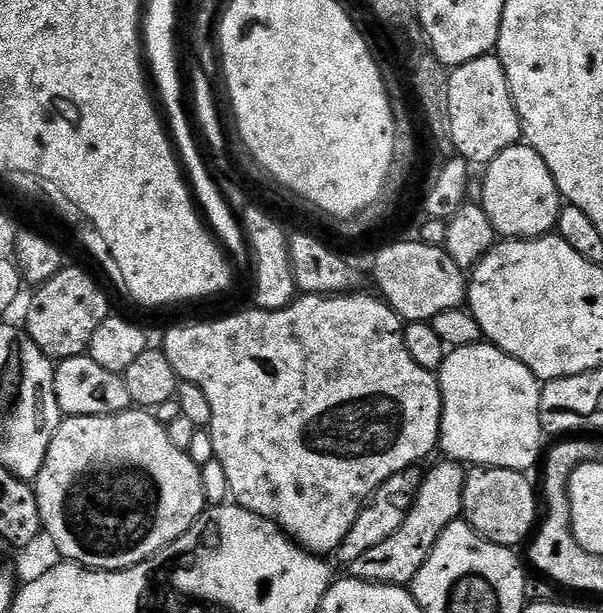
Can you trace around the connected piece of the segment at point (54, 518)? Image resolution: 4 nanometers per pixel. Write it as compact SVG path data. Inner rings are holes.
M130 409L114 415L92 415L91 417L74 415L62 422L53 435L51 445L47 449L47 457L43 461L43 469L37 474L35 480L37 504L44 534L46 536L49 534L53 538L53 543L57 546L62 560L79 563L94 571L122 571L151 557L159 549L163 549L168 543L175 541L191 529L193 522L199 518L207 506L204 483L201 480L201 467L191 459L188 450L182 444L180 447L169 436L169 431L170 428L166 424L160 423L153 413L145 409Z

